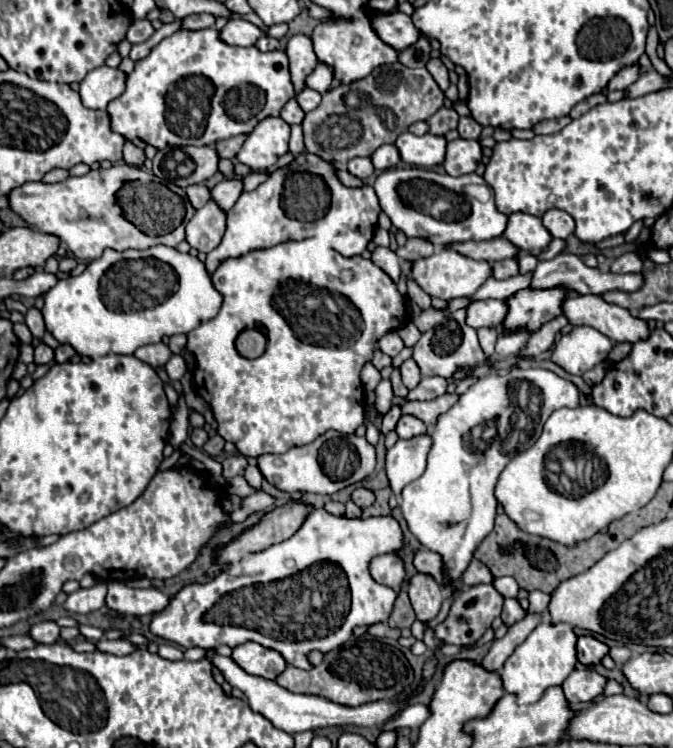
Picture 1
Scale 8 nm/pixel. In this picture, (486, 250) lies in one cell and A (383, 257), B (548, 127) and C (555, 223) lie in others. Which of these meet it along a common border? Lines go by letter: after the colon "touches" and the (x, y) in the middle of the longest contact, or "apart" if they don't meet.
A: apart
B: apart
C: apart

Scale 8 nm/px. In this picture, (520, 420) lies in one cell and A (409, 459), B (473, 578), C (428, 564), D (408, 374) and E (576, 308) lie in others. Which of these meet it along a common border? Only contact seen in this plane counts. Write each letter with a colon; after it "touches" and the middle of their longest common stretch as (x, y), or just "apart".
A: touches (425, 465)
B: touches (466, 569)
C: touches (438, 555)
D: apart
E: apart

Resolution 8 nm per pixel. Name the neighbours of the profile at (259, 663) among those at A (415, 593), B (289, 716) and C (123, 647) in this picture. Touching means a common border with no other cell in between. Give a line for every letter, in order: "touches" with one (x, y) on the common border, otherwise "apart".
A: apart
B: touches (250, 673)
C: apart

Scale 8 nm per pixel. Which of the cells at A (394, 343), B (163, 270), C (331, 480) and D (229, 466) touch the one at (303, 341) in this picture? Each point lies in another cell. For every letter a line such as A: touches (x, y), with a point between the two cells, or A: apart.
A: touches (384, 334)
B: touches (219, 307)
C: touches (307, 443)
D: touches (244, 455)

